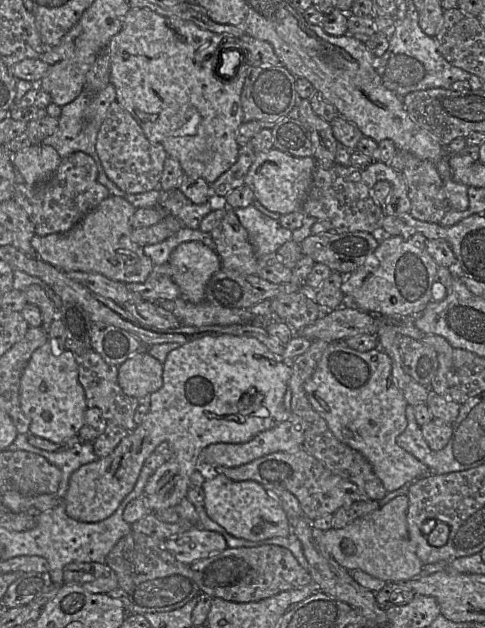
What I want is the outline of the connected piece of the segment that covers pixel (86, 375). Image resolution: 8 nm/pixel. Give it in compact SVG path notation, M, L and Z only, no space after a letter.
M93 348L83 355L76 356L78 365L78 379L82 385L88 408L99 408L103 417L109 423L115 423L127 431L135 430L138 425L134 421L134 414L140 404L139 399L126 395L118 383L118 366L107 363Z

